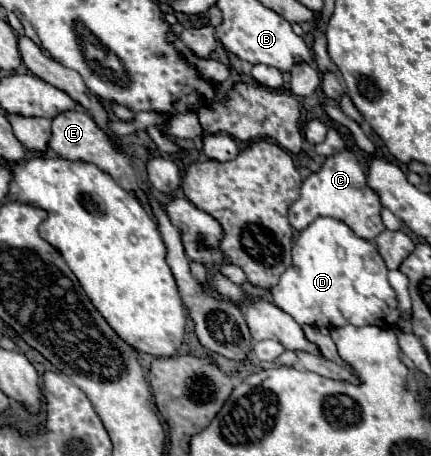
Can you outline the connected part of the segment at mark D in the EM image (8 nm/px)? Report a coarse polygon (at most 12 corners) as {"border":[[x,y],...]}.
{"border":[[317,218],[271,288],[297,324],[401,320],[377,246]]}

